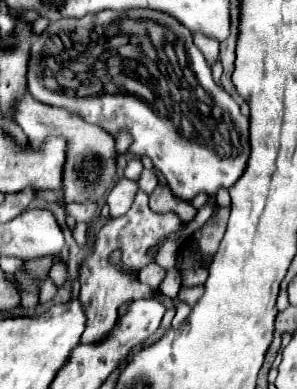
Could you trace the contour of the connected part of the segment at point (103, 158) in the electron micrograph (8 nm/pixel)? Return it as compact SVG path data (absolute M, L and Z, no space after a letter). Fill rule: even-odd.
M30 94L20 100L20 116L16 116L18 126L30 138L34 148L40 148L48 136L60 136L66 140L66 162L62 170L62 194L66 202L100 202L114 186L116 176L116 140L114 136L96 126L86 122L82 116L68 112L66 108L54 108L34 100Z

